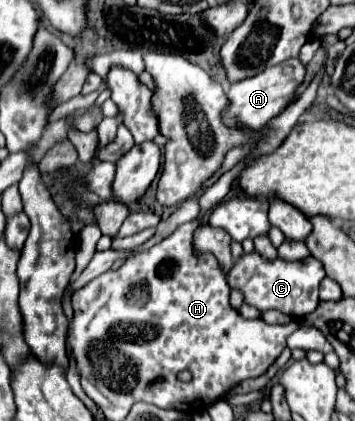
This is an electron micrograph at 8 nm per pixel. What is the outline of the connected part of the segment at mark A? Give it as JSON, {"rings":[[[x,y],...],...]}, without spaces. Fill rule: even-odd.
{"rings":[[[287,59],[281,65],[267,67],[267,71],[261,71],[259,75],[247,77],[239,83],[231,83],[227,89],[229,105],[223,111],[223,123],[229,127],[243,127],[243,129],[263,129],[269,119],[279,115],[287,103],[293,97],[293,91],[299,87],[299,83],[305,77],[305,65],[301,65],[299,59]]]}

